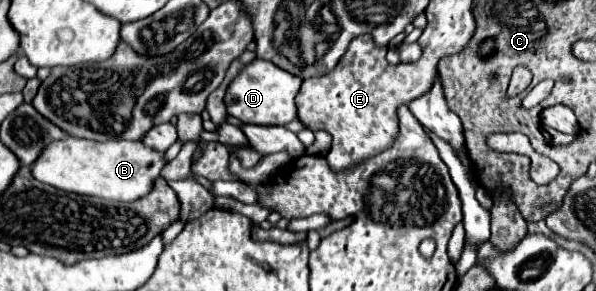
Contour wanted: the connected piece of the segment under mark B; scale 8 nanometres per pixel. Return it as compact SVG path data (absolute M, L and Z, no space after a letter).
M67 137L59 143L49 143L43 155L39 155L39 159L35 159L35 163L31 165L31 173L37 181L63 191L113 201L137 201L151 191L153 181L159 177L163 165L163 153L145 147L141 141L111 139L99 143L89 139Z

